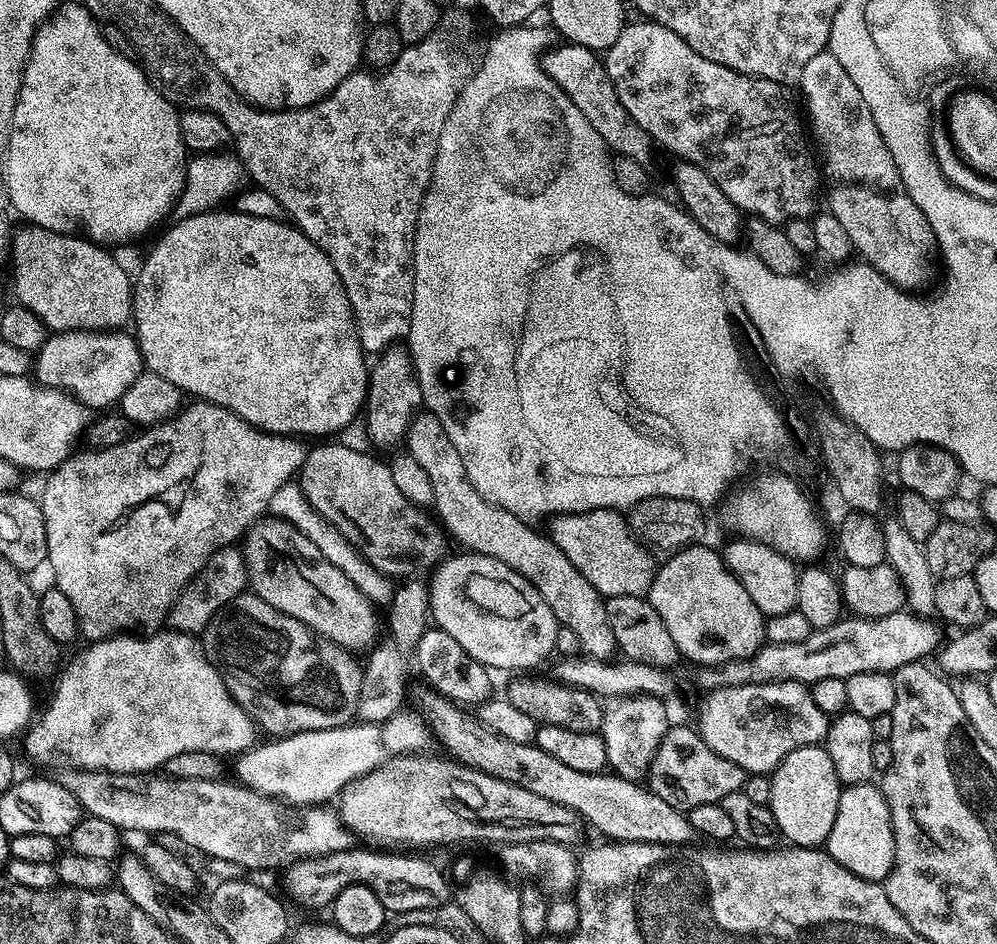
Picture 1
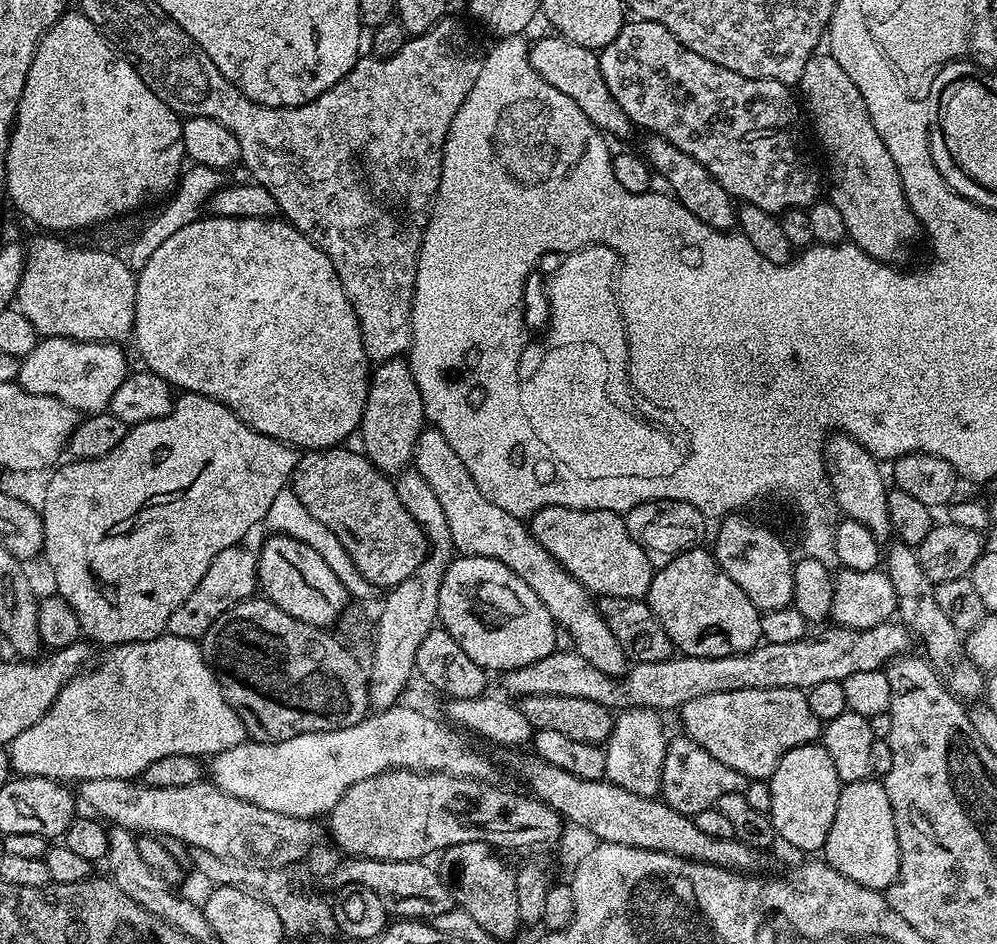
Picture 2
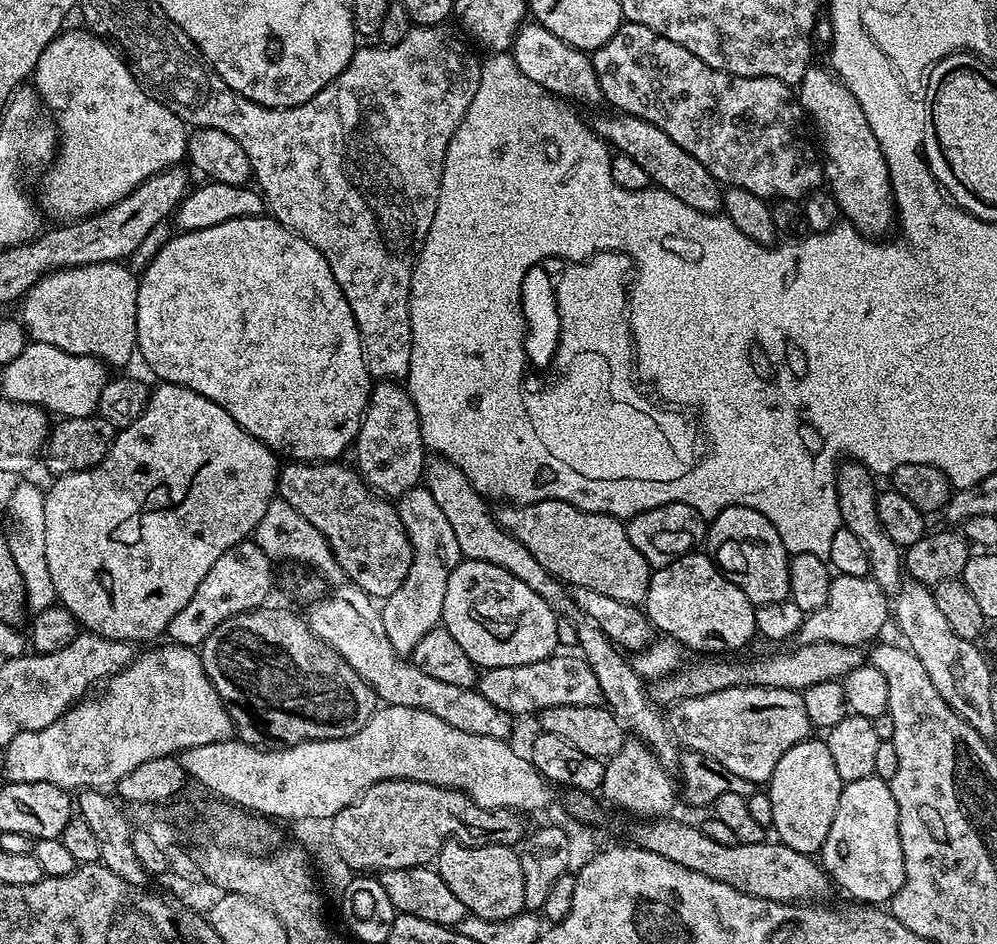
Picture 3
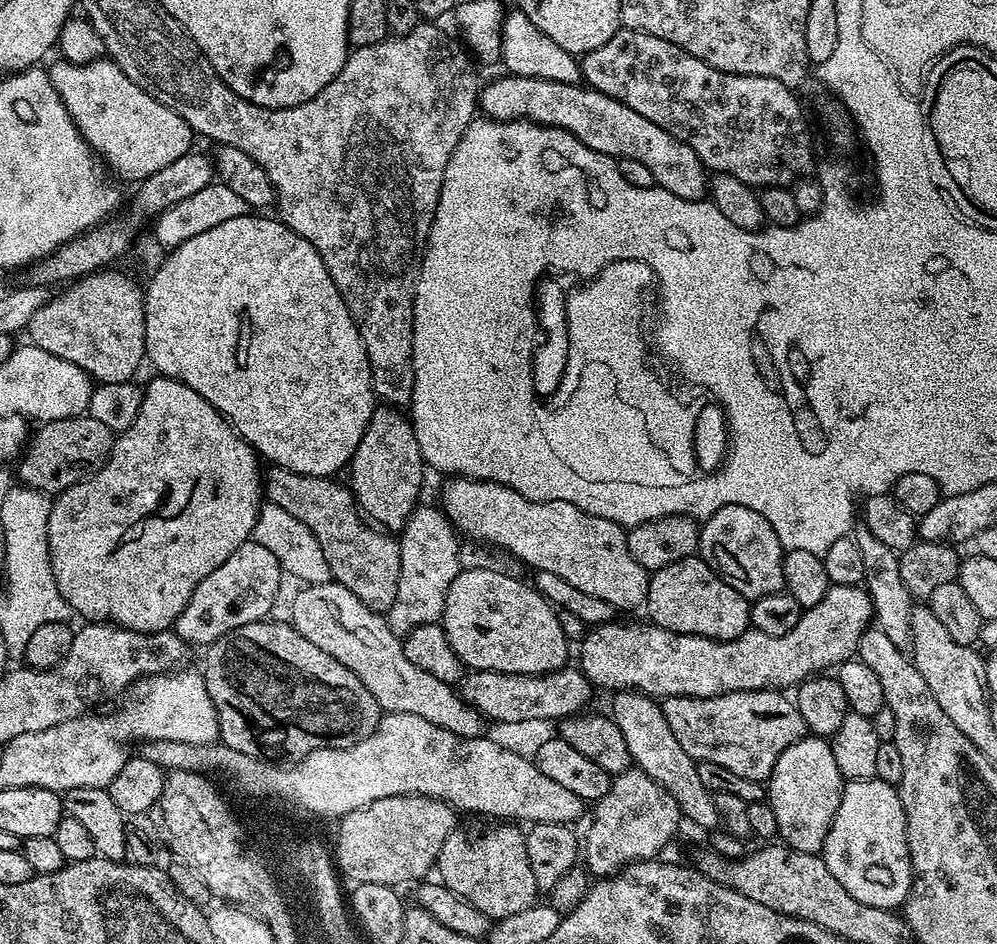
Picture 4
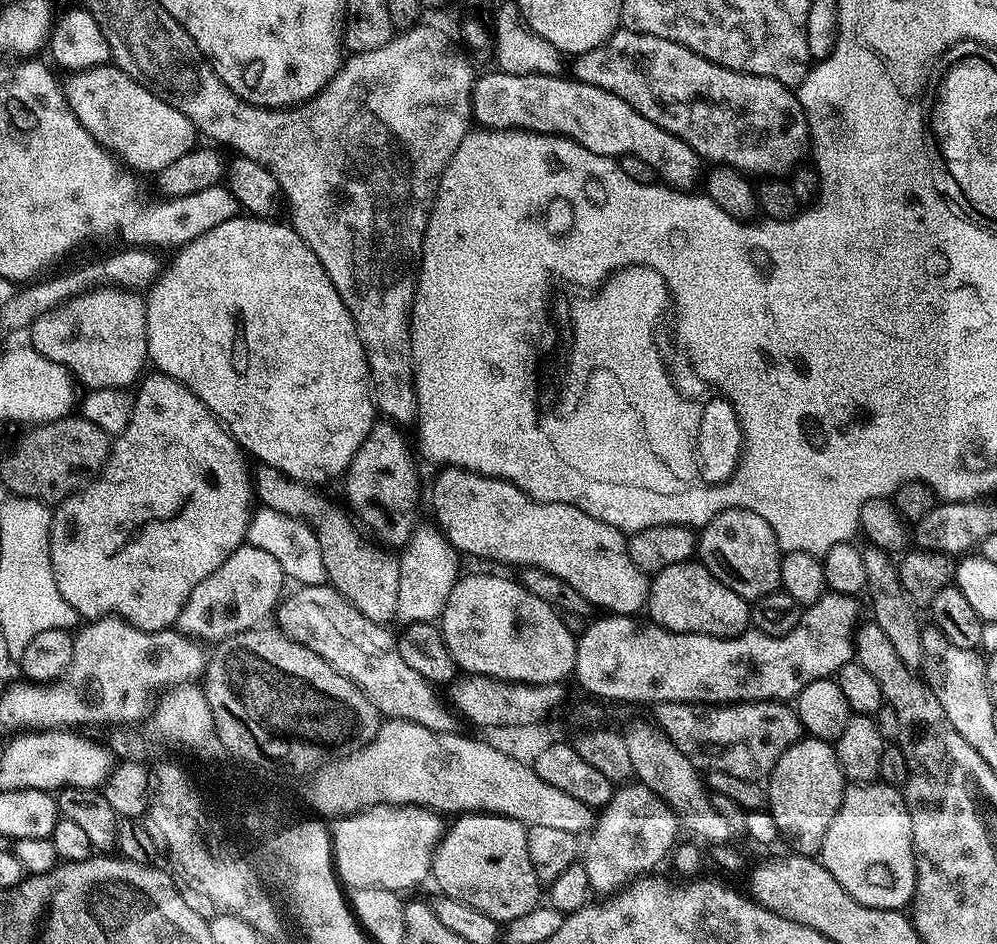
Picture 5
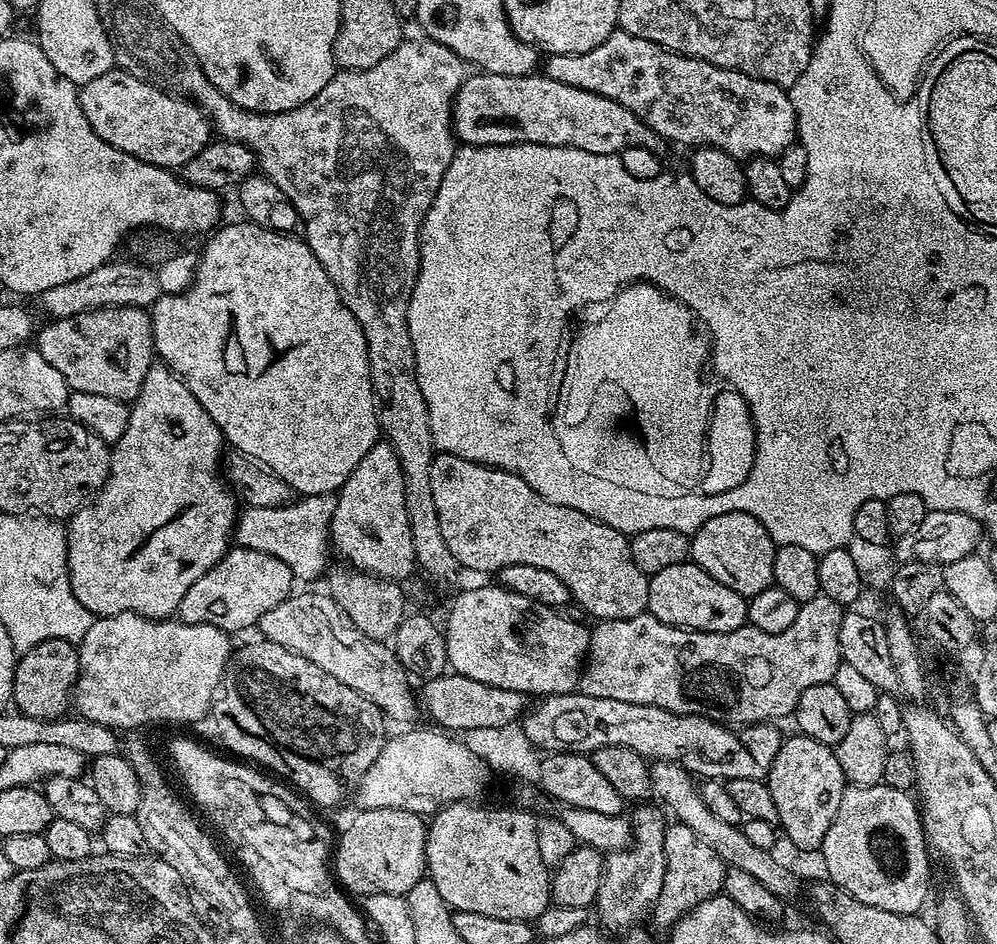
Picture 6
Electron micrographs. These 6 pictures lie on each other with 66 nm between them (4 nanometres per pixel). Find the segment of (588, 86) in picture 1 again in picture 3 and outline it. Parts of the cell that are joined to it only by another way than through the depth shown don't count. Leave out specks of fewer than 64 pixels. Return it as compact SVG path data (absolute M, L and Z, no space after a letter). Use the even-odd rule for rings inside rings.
M528 22L519 29L512 41L510 55L514 58L518 70L522 70L522 74L526 74L530 82L538 82L538 86L545 88L549 94L577 105L601 103L600 83L592 65L591 55L562 42L540 24Z

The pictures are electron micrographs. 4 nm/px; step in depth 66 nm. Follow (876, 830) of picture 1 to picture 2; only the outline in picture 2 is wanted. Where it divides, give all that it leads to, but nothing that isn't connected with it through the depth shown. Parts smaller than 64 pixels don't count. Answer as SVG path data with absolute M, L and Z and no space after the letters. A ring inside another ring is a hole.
M879 779L859 780L841 787L838 810L834 810L834 822L822 856L838 874L846 874L850 882L858 882L863 888L887 890L896 881L900 869L898 834L890 798Z

